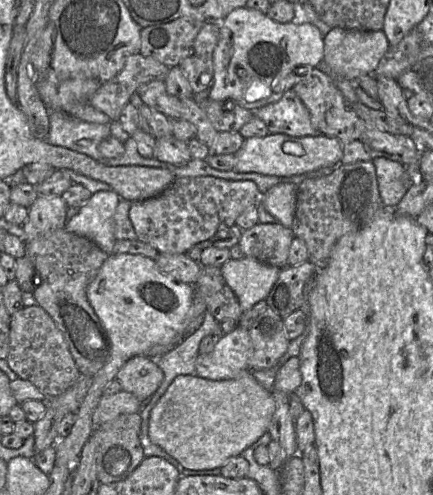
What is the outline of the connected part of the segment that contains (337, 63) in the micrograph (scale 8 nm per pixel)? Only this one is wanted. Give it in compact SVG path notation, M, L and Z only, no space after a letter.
M331 28L324 35L323 62L336 74L347 80L354 80L362 75L372 75L390 48L385 33L379 31L358 31L343 28Z

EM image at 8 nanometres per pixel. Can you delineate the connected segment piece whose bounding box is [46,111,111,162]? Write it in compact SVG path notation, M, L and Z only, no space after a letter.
M49 111L48 118L48 143L84 154L99 162L104 160L98 146L111 135L108 125L81 121L63 111Z

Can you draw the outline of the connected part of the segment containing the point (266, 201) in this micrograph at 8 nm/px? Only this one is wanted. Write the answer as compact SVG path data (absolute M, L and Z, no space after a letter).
M280 183L263 194L262 204L276 219L276 223L290 228L295 216L297 186L292 183Z

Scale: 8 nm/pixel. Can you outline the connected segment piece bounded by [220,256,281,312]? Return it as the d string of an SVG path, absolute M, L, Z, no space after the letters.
M246 256L238 260L229 259L220 267L225 282L234 292L243 312L267 298L280 270Z

